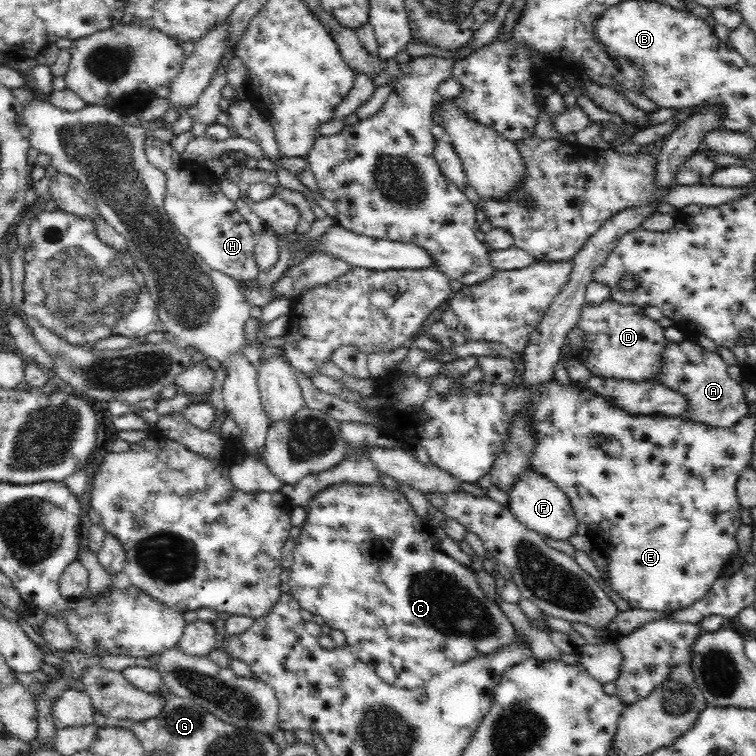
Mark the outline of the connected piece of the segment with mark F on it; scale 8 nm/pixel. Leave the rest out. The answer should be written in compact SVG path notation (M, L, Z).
M527 470L524 478L514 482L509 498L508 508L511 514L528 530L534 530L545 538L558 540L558 542L566 542L572 536L576 536L579 522L574 517L568 497L547 478Z

